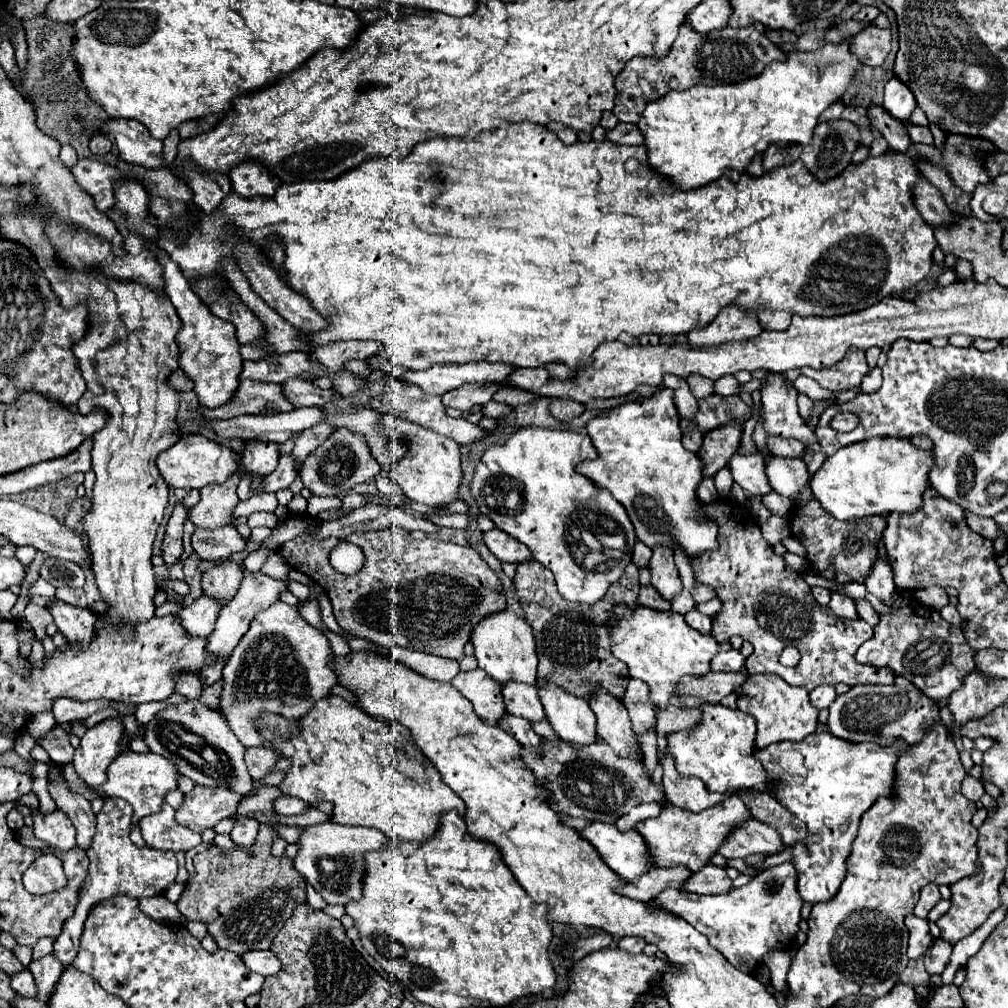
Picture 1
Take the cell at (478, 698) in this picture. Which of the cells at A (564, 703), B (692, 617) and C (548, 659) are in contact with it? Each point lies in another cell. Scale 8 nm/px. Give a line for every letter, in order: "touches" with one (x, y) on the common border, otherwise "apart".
A: apart
B: apart
C: apart

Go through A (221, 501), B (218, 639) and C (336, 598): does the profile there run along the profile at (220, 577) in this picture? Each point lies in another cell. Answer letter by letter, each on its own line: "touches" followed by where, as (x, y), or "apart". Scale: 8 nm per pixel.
A: apart
B: touches (239, 586)
C: apart

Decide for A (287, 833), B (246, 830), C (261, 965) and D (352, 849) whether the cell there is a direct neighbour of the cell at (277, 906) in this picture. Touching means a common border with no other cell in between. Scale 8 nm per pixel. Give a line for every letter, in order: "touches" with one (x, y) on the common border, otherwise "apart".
A: touches (273, 831)
B: touches (253, 843)
C: touches (255, 949)
D: touches (297, 871)

